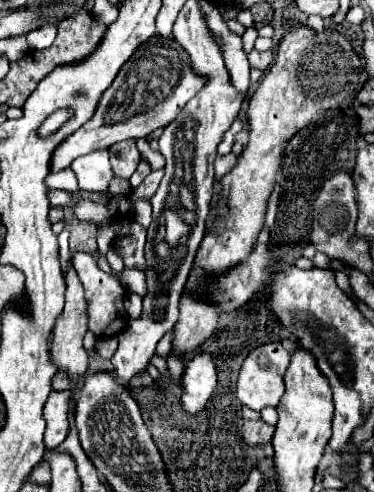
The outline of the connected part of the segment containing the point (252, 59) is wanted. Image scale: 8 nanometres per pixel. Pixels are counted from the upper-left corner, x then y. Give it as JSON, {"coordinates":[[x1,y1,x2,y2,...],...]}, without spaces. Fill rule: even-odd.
{"coordinates":[[253,50,253,52,249,54,249,64,251,64,253,68,267,70,267,68,271,66,271,62,273,62,273,52,257,52,257,50]]}

